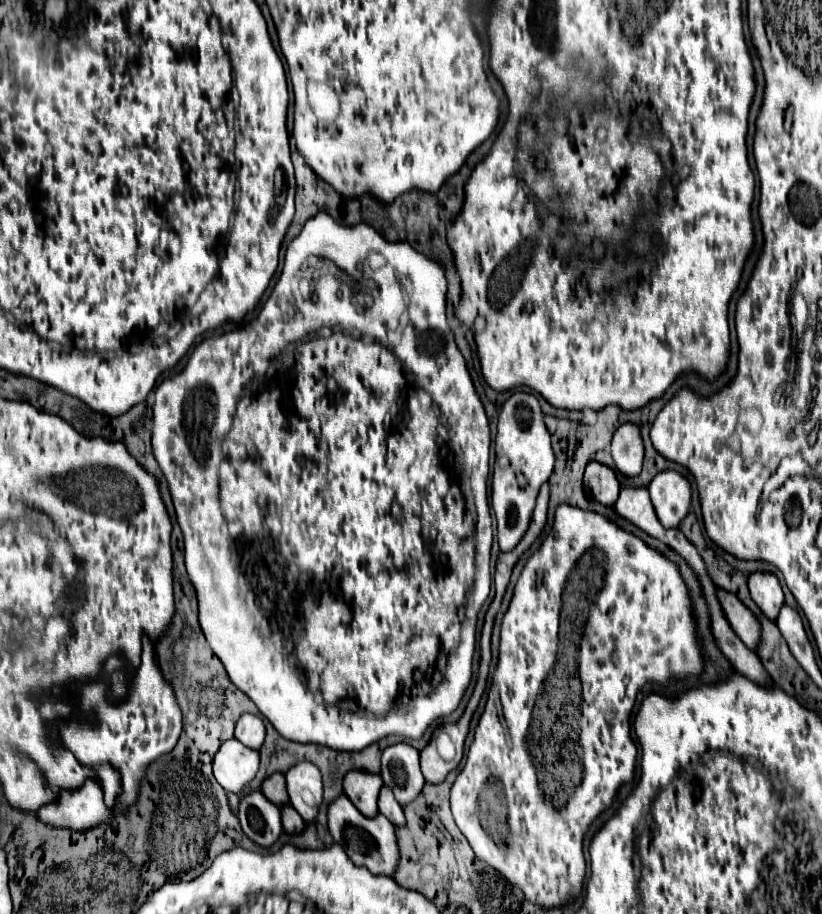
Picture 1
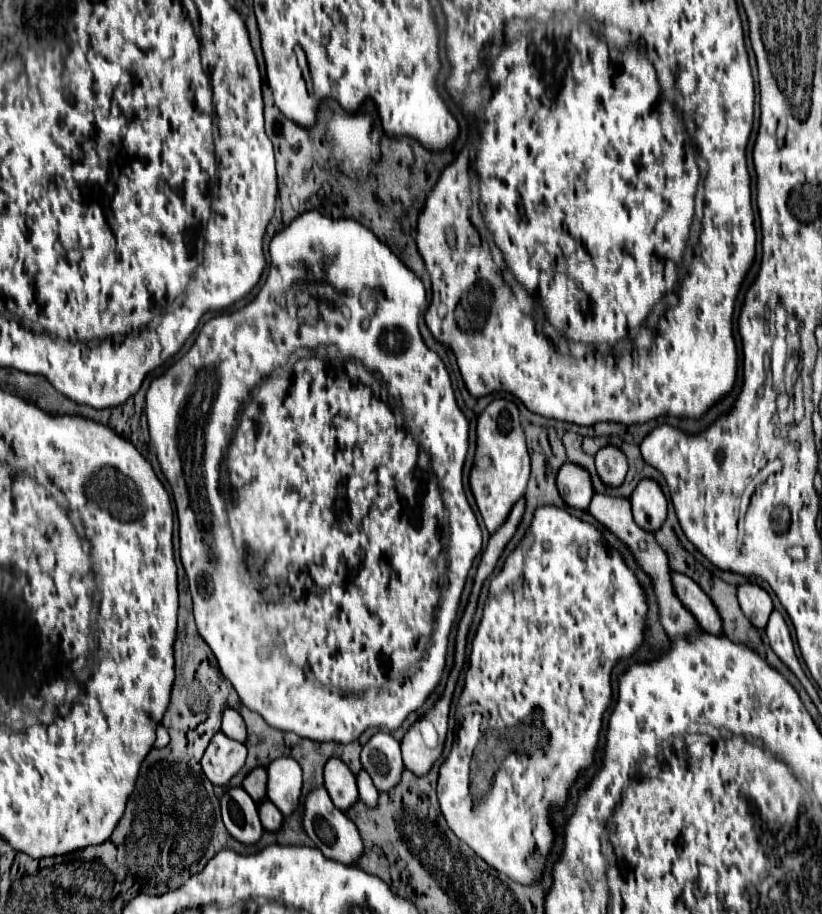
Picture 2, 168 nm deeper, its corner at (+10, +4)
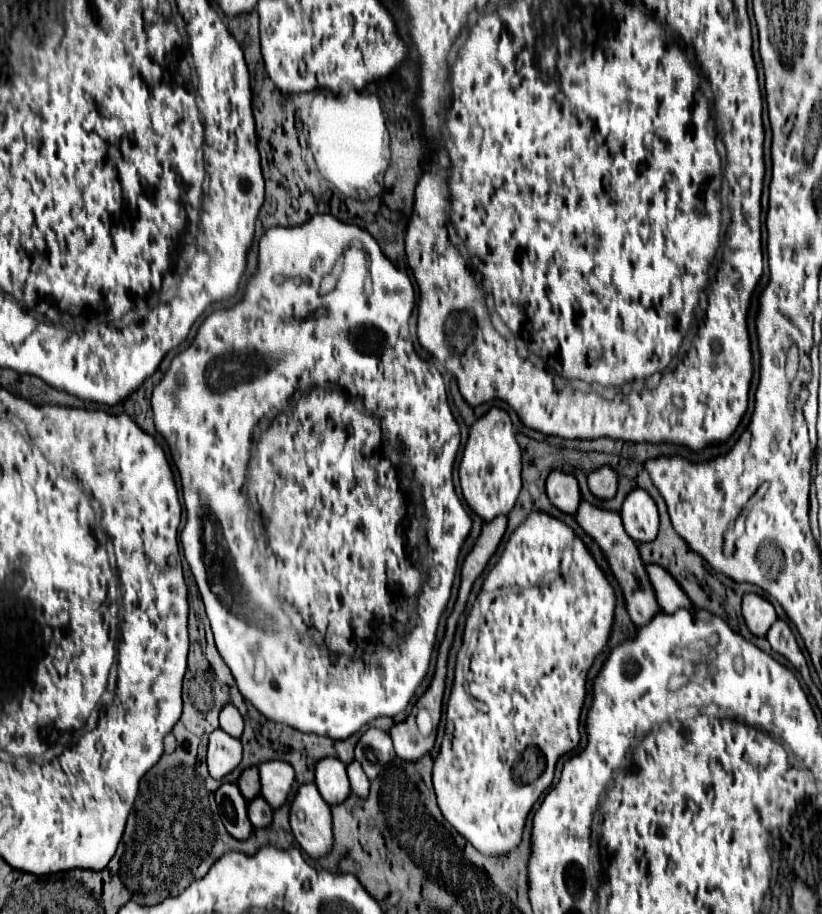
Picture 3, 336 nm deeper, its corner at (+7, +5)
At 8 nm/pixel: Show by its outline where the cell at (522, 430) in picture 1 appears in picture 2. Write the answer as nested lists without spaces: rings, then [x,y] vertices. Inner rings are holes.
[[[498,398],[486,406],[476,424],[476,460],[470,472],[470,490],[482,520],[492,534],[510,514],[510,508],[524,496],[530,476],[530,454],[526,450],[524,430],[520,426],[518,408],[514,402]]]

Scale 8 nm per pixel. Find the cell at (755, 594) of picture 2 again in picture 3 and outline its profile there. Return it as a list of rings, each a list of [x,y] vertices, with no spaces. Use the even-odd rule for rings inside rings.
[[[747,593],[743,597],[743,617],[749,631],[757,637],[763,637],[773,625],[773,621],[777,621],[775,607],[757,593]]]

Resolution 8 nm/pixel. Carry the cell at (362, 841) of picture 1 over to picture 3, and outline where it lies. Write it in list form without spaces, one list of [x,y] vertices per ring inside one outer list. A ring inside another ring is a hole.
[[[315,783],[301,785],[291,803],[291,829],[301,849],[313,859],[333,851],[333,815]]]

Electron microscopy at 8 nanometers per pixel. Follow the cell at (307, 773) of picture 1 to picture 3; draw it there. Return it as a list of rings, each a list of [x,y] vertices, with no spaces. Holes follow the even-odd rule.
[[[267,761],[259,765],[259,773],[261,773],[261,795],[273,809],[279,809],[287,801],[289,791],[295,783],[293,767],[285,761]]]

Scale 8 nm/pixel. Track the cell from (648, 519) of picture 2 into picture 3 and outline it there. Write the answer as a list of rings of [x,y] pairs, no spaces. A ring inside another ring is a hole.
[[[635,489],[627,495],[623,507],[621,507],[621,517],[625,531],[639,543],[653,541],[657,537],[659,529],[659,511],[655,501],[645,489]]]

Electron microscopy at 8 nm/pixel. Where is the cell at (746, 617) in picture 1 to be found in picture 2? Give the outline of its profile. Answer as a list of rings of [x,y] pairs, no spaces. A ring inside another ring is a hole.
[[[672,572],[670,580],[674,586],[674,594],[678,594],[678,600],[686,606],[686,610],[690,610],[690,614],[694,614],[700,628],[710,634],[722,634],[720,614],[714,608],[712,600],[702,592],[702,588],[680,572]]]

